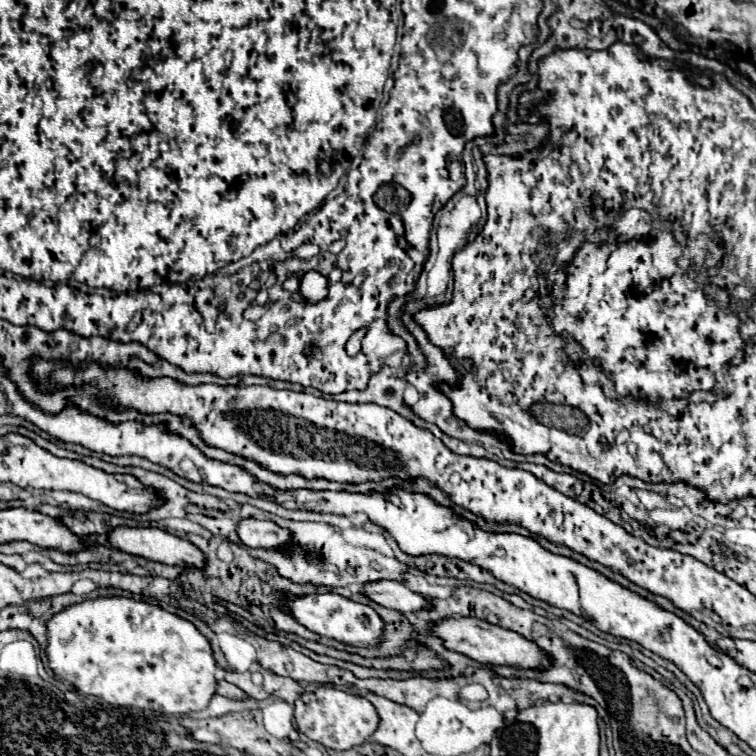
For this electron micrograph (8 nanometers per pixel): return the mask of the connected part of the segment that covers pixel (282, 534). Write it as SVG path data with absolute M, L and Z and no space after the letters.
M242 518L238 522L238 536L250 548L274 548L286 546L290 532L280 528L270 520L256 520L256 518Z

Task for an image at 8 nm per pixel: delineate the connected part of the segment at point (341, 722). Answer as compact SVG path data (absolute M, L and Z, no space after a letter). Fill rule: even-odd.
M318 686L312 692L300 694L300 698L296 700L294 718L302 734L306 734L310 740L320 742L326 748L336 748L336 750L348 750L352 746L364 744L378 724L376 710L366 698L354 696L334 686Z

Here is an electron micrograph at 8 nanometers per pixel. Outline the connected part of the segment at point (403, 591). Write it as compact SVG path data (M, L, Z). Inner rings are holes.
M376 580L372 584L364 584L362 594L368 596L370 600L374 600L376 604L398 610L402 614L410 614L410 612L416 612L426 606L426 602L420 594L412 592L410 588L406 588L394 580Z

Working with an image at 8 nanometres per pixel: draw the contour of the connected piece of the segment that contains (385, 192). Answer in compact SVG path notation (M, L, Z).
M380 184L372 200L376 200L376 208L384 208L384 212L388 212L390 220L392 216L400 216L400 212L412 204L412 192L408 192L408 188L400 188L400 184Z

